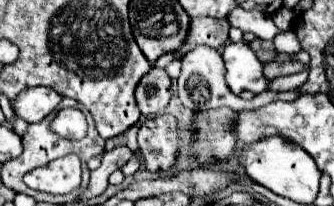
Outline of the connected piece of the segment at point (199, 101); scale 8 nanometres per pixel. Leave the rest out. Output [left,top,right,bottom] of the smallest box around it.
[178,45,299,111]

